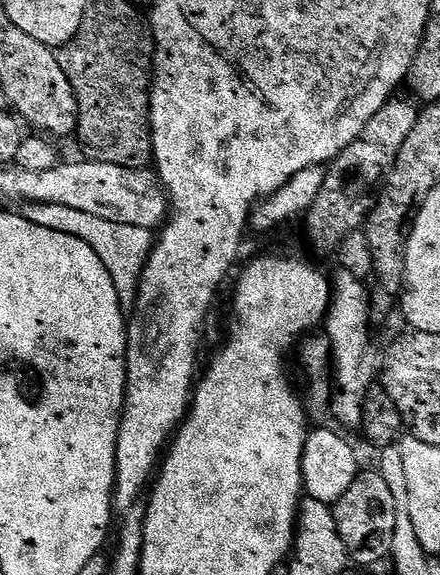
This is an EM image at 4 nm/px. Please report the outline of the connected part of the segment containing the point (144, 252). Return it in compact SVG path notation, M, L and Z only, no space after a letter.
M32 202L22 207L21 213L33 224L41 224L41 228L53 228L53 232L65 232L69 236L77 236L77 240L85 240L85 244L89 244L89 248L93 248L93 252L101 256L101 264L105 264L117 288L121 305L125 308L136 305L139 278L151 255L152 231L145 228L133 228L133 224L113 224L109 220L101 220L101 216L89 216L89 212L67 208L65 204Z

